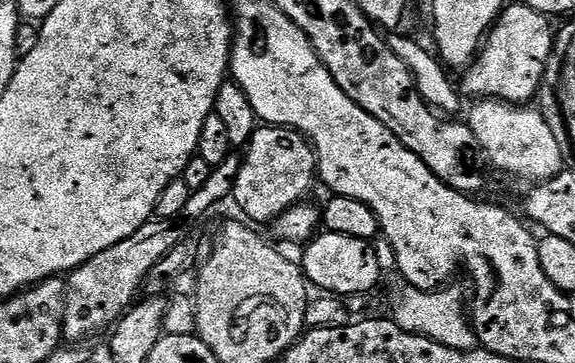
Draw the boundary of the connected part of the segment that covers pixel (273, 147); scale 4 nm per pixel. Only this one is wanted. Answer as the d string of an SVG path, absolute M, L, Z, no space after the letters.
M266 124L260 125L251 137L250 142L247 143L245 147L245 153L247 155L242 155L241 161L239 163L239 171L237 172L237 180L235 181L235 193L233 195L233 202L239 205L239 210L244 219L251 224L259 224L255 222L267 222L267 224L274 223L275 219L282 216L289 208L300 205L304 201L303 198L311 190L311 185L316 185L317 182L317 163L315 161L315 147L312 145L308 139L304 138L303 135L299 134L296 130L288 130L286 126L269 126Z

